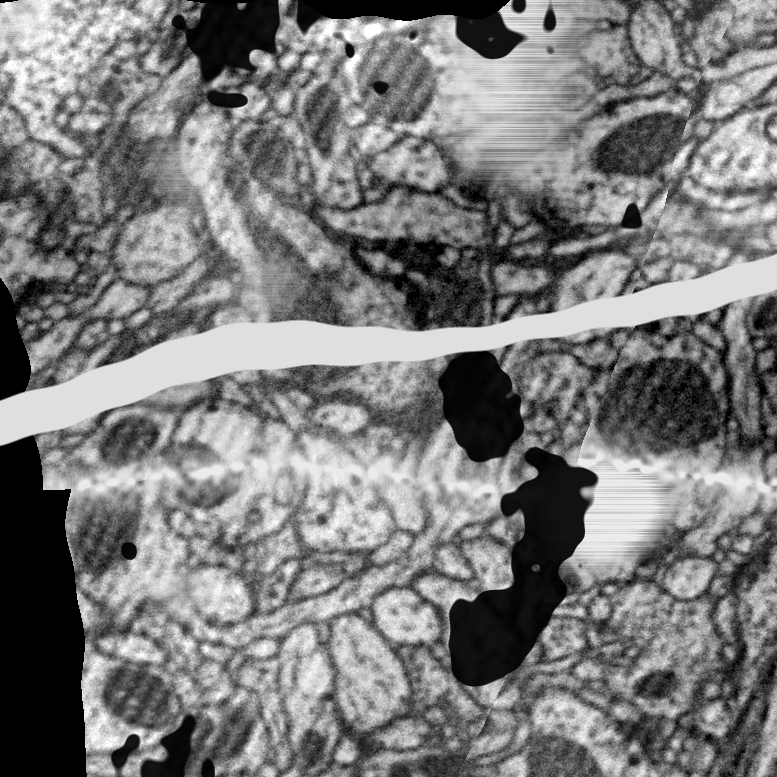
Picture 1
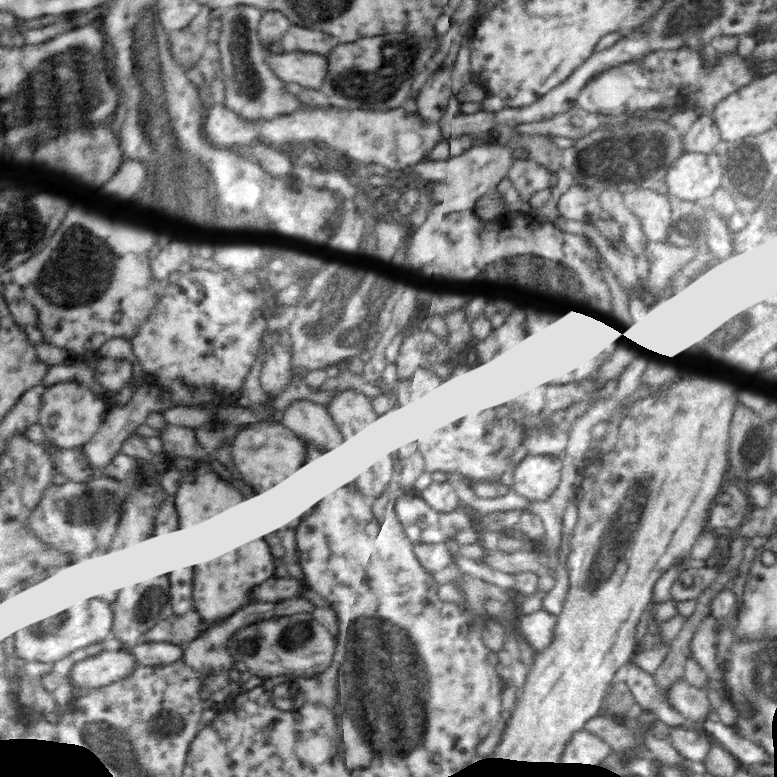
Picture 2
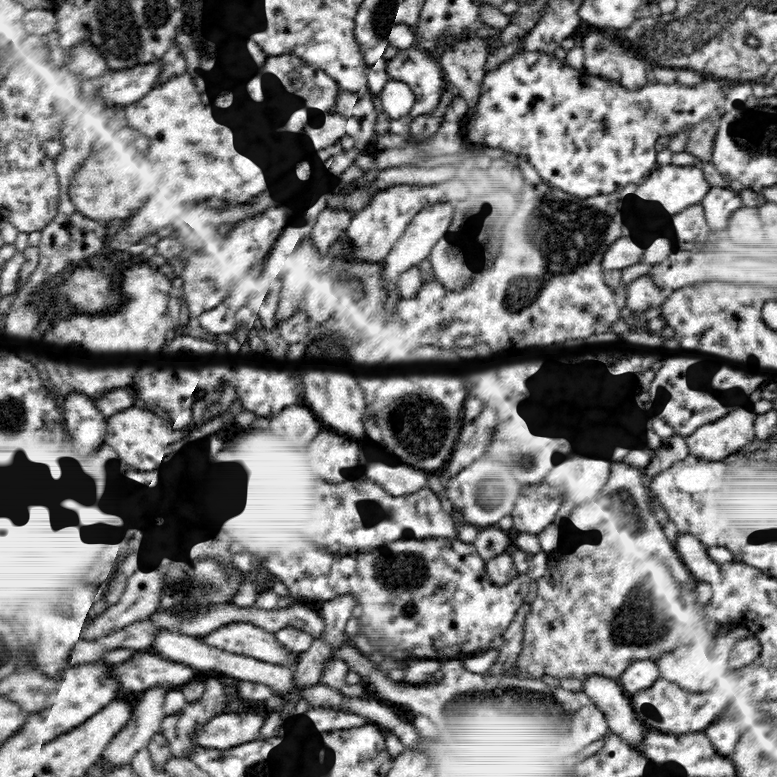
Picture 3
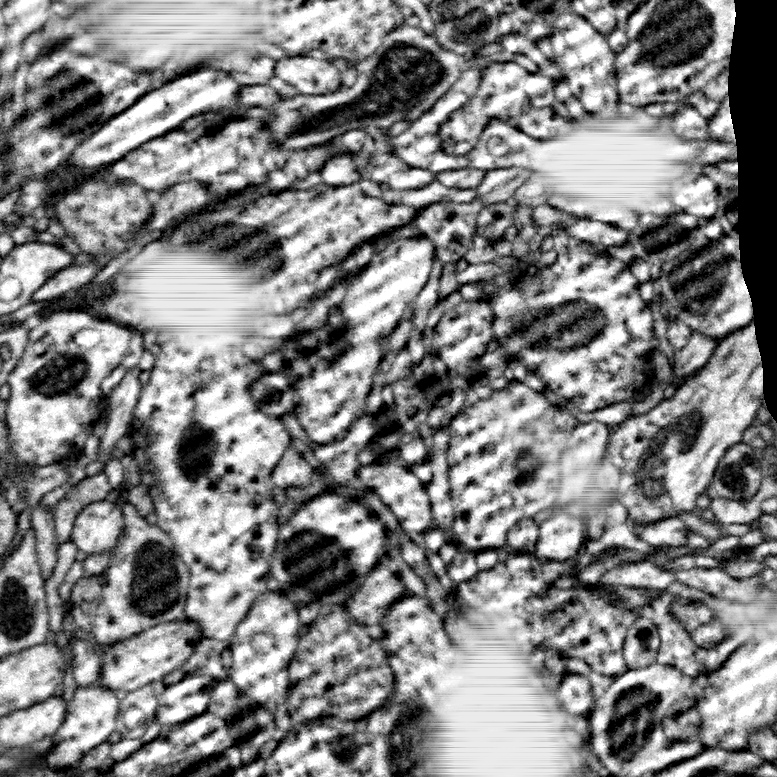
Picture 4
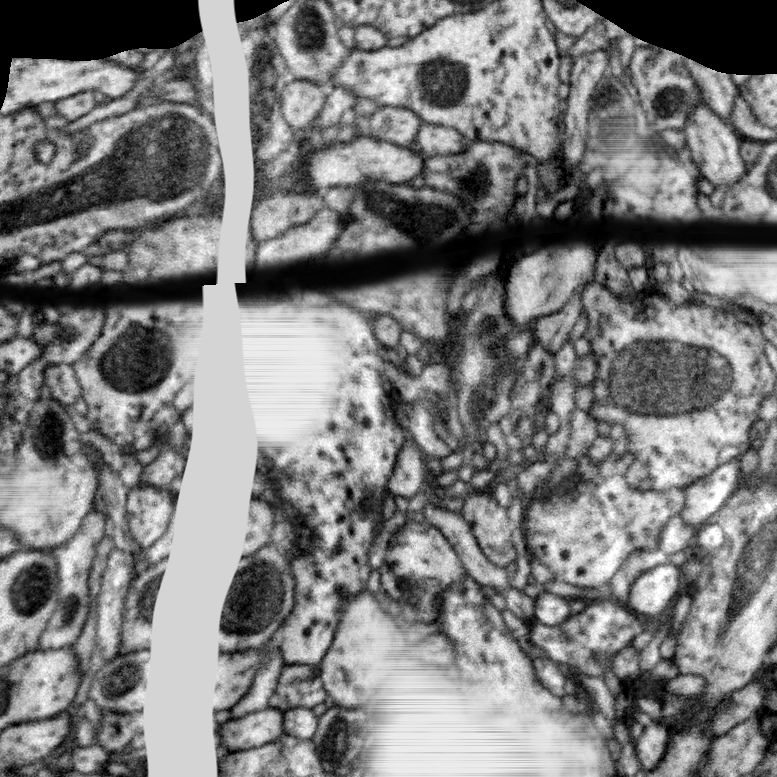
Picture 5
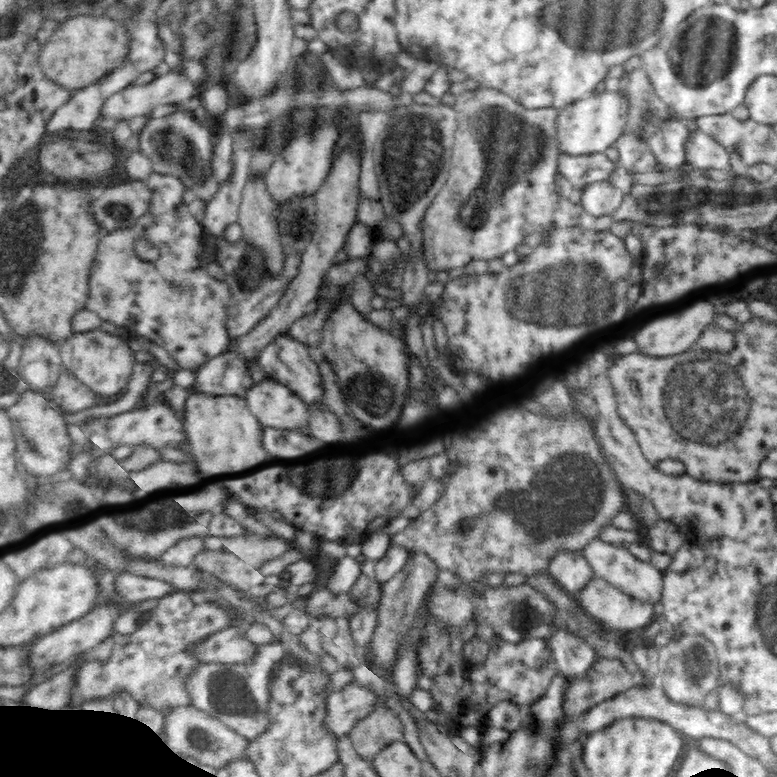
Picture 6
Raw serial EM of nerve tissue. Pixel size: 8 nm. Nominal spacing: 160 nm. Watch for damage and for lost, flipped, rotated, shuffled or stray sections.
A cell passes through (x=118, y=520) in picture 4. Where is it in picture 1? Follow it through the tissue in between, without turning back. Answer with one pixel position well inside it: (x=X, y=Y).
(x=222, y=596)

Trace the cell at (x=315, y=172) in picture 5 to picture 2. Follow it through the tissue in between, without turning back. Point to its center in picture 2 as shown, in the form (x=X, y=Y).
(x=311, y=70)

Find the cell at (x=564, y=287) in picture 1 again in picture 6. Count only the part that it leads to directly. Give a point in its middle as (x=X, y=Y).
(x=587, y=127)

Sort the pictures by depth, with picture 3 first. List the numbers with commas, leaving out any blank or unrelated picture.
3, 6, 1, 2, 5, 4

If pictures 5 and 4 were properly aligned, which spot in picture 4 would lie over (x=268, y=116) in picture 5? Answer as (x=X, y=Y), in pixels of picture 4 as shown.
(x=121, y=68)

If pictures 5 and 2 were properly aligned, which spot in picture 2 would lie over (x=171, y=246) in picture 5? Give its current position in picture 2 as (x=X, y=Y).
(x=80, y=168)

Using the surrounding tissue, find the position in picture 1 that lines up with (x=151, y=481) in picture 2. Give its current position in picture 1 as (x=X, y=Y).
(x=315, y=662)

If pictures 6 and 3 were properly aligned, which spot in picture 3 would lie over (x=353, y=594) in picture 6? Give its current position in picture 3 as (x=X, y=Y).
(x=428, y=703)

